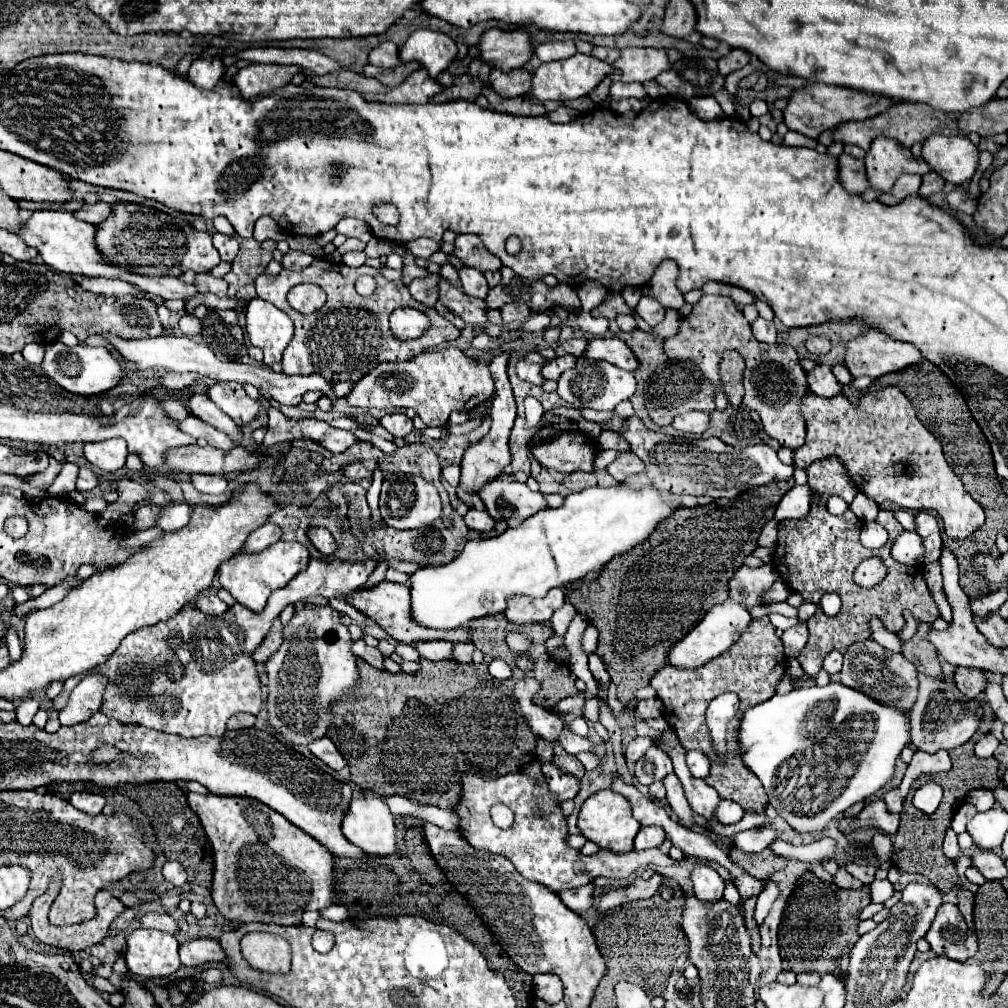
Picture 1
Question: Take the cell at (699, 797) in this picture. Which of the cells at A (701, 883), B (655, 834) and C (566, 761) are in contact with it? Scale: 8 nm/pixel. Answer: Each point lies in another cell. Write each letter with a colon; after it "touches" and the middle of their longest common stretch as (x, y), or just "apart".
A: apart
B: apart
C: apart

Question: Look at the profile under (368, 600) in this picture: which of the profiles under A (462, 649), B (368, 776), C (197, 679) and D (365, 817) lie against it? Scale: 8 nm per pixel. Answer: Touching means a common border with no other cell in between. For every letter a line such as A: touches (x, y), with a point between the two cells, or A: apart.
A: touches (462, 642)
B: touches (470, 632)
C: touches (354, 591)
D: apart

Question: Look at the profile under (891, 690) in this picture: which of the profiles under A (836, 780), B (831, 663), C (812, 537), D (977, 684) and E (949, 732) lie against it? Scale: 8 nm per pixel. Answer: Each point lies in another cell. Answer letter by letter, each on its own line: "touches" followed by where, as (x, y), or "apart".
A: touches (874, 697)
B: touches (842, 663)
C: touches (855, 642)
D: apart
E: touches (917, 691)

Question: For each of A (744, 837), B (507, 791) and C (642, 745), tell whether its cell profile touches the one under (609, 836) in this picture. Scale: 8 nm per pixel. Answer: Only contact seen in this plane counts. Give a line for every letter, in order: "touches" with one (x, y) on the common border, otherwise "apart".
A: apart
B: touches (616, 852)
C: apart

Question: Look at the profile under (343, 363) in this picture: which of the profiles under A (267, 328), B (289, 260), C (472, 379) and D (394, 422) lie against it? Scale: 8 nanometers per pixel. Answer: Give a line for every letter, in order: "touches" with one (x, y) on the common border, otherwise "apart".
A: touches (287, 315)
B: touches (299, 270)
C: touches (416, 355)
D: apart

